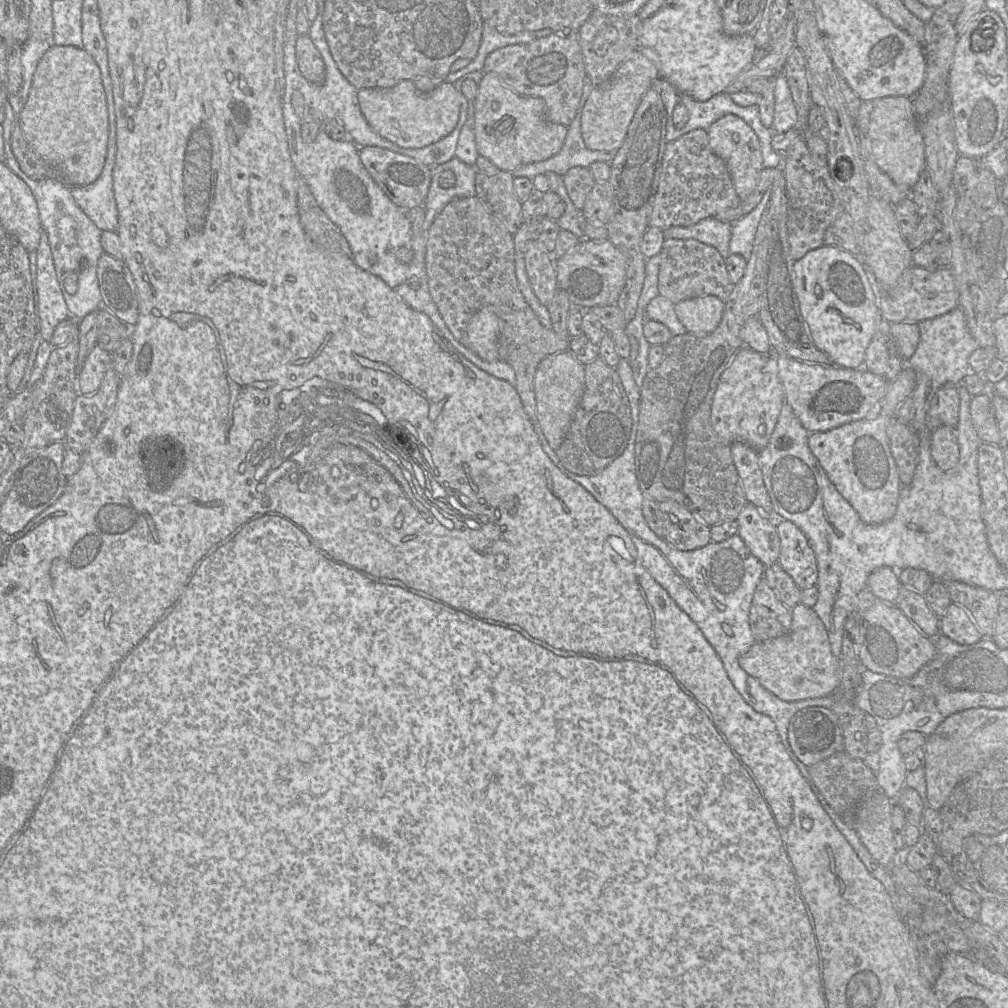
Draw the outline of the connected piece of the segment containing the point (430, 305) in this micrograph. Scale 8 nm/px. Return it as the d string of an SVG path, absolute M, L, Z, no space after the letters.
M424 281L418 286L401 284L394 289L410 308L426 315L446 340L455 340L442 320L429 288L425 287Z

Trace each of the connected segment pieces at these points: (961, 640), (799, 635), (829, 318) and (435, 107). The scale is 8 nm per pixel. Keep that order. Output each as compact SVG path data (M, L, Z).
M954 603L940 618L939 629L941 634L962 645L972 645L984 638L969 613Z
M803 603L792 611L789 632L780 637L755 642L740 658L742 668L769 692L784 701L832 695L841 681L841 660L831 651L825 626L817 613Z
M823 245L807 252L794 262L795 289L802 317L813 344L823 351L832 363L846 369L861 369L868 347L882 319L878 300L866 276L866 267L860 258L836 246Z
M408 80L392 88L359 90L357 98L361 113L382 137L403 148L423 148L450 134L460 116L460 104L453 84L444 81L430 92L420 92Z

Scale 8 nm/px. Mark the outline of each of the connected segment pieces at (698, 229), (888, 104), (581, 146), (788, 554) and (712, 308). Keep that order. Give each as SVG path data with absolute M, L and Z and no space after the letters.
M708 217L690 226L673 226L664 232L665 239L695 239L718 250L723 258L727 258L731 238L731 226L727 222Z
M888 96L874 100L866 133L877 166L899 186L911 189L926 169L925 146L913 110L913 98Z
M584 78L583 92L576 115L572 123L567 127L567 134L562 148L552 157L525 164L512 171L514 177L527 177L533 179L538 174L555 172L564 176L570 168L588 168L594 162L610 163L615 152L602 152L590 150L586 147L581 135L581 115L587 98L592 90L589 78Z
M783 520L776 529L780 539L778 563L782 569L801 590L815 586L818 580L818 567L807 537L791 521Z
M708 295L683 300L674 305L674 311L687 333L705 336L713 332L721 321L724 303Z

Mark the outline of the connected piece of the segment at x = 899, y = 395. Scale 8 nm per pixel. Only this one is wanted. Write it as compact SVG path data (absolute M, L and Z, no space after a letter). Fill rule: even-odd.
M904 367L895 380L888 382L884 398L865 419L849 422L825 432L809 433L809 449L838 492L866 524L885 523L896 513L902 485L889 448L886 428L900 404L911 395L916 382L915 372Z

